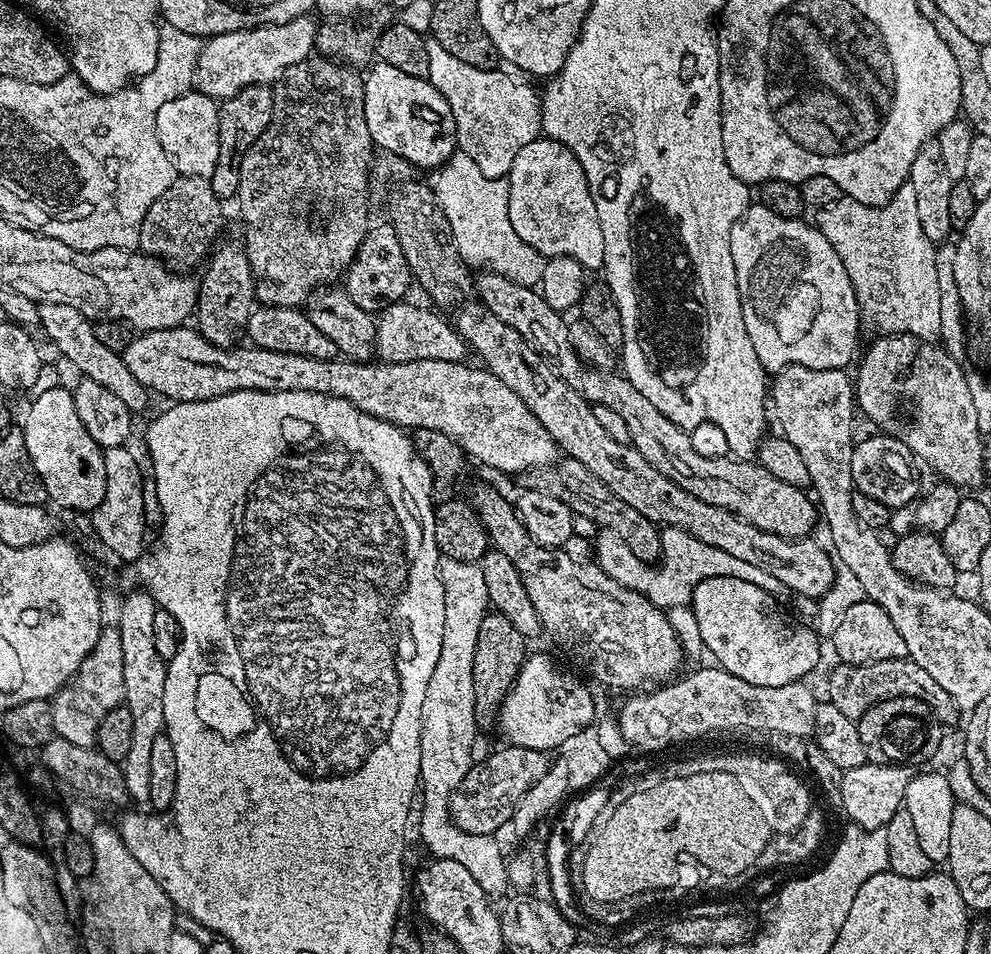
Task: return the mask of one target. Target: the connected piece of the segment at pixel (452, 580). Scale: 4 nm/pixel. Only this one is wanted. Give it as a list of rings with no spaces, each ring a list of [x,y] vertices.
[[[447,558],[440,561],[440,581],[446,598],[446,626],[442,629],[442,650],[438,653],[438,662],[434,666],[434,674],[430,674],[430,686],[426,686],[426,694],[422,702],[422,730],[420,731],[420,787],[424,805],[419,805],[420,836],[424,844],[433,852],[437,860],[453,859],[459,865],[466,866],[475,881],[489,894],[500,892],[509,887],[508,860],[500,849],[495,835],[483,836],[470,834],[462,830],[452,821],[452,793],[466,778],[474,763],[472,747],[476,744],[478,725],[474,714],[474,650],[478,647],[478,626],[482,626],[482,618],[490,611],[486,581],[482,579],[479,563],[458,562]]]

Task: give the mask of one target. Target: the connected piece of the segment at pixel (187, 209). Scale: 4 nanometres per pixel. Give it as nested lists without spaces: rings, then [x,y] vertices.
[[[177,175],[159,198],[151,204],[147,218],[140,228],[139,249],[145,255],[157,258],[180,260],[184,254],[200,254],[206,243],[212,239],[218,228],[216,226],[221,214],[221,197],[214,194],[209,177],[200,175]]]

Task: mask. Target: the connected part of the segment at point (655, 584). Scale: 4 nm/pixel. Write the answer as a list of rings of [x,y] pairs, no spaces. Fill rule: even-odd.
[[[668,526],[661,531],[658,566],[637,558],[630,550],[630,546],[622,542],[622,538],[612,536],[610,542],[612,543],[612,565],[610,565],[612,576],[622,586],[635,588],[647,600],[665,610],[671,609],[671,604],[676,608],[682,607],[683,604],[684,607],[691,605],[692,591],[698,586],[698,582],[706,578],[742,578],[742,582],[754,582],[754,586],[762,586],[762,590],[777,598],[783,597],[786,592],[782,582],[778,582],[778,578],[772,577],[771,574],[766,574],[766,570],[753,566],[750,562],[742,562],[741,559],[734,558],[734,554],[728,554],[726,550],[706,546],[706,542],[694,538],[683,528]]]

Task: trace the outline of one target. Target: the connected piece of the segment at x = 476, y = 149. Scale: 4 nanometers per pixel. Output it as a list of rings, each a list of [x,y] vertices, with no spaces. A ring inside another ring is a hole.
[[[433,39],[428,40],[426,55],[430,58],[427,80],[435,86],[438,94],[442,94],[442,98],[446,98],[450,114],[454,114],[459,151],[470,154],[486,178],[505,179],[514,166],[514,158],[518,158],[518,150],[541,135],[537,89],[535,92],[527,84],[527,79],[511,71],[500,72],[496,68],[478,70],[478,66],[469,66],[467,62],[454,58],[454,54],[449,54]]]

